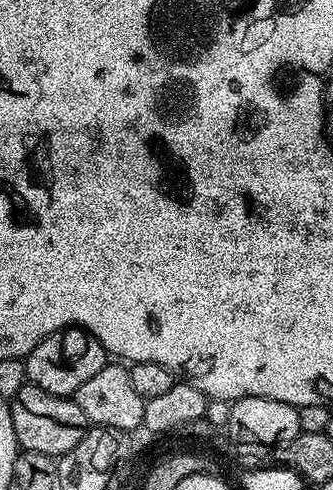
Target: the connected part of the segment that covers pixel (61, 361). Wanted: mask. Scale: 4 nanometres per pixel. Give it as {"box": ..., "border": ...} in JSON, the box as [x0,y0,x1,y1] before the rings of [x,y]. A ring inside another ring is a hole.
{"box":[25,326,109,398],"border":[[[69,326],[45,336],[45,340],[41,340],[41,344],[37,344],[37,348],[27,354],[25,361],[30,385],[45,388],[45,392],[62,398],[71,398],[77,388],[81,388],[81,384],[88,382],[96,372],[101,372],[101,368],[109,365],[109,355],[88,330],[82,330],[80,326]]]}

